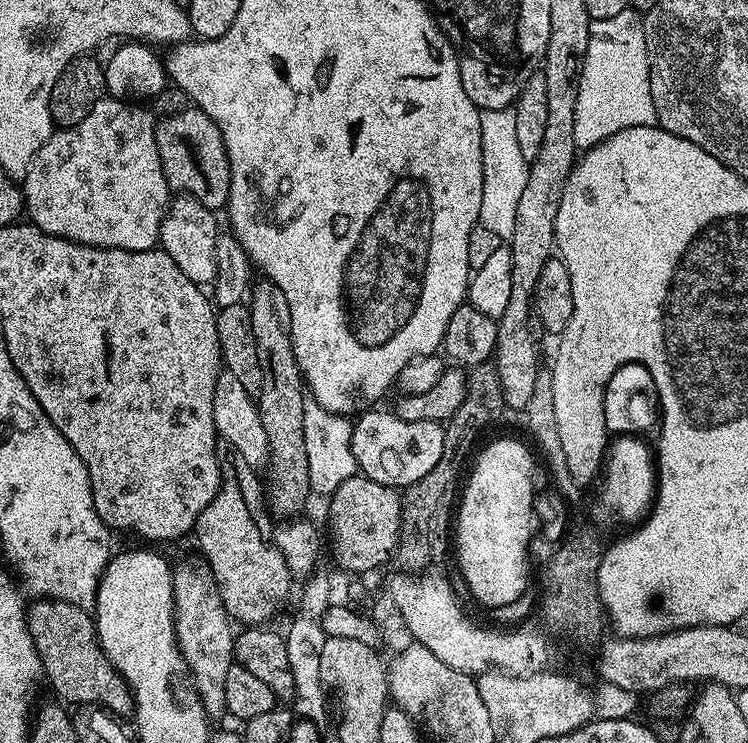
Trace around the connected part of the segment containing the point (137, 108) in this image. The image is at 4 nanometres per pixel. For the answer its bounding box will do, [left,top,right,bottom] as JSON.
[22,98,170,252]

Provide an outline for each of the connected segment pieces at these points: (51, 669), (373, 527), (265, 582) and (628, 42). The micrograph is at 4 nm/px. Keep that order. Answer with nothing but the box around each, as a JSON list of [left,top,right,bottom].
[[27,598,134,718],[328,474,401,572],[194,442,294,626],[574,10,656,149]]

